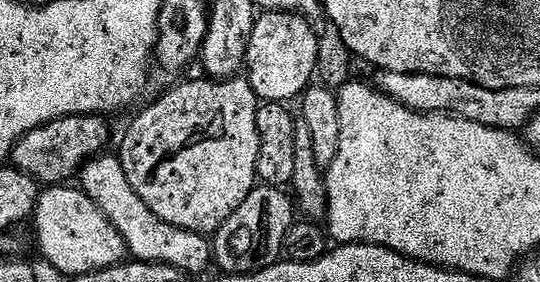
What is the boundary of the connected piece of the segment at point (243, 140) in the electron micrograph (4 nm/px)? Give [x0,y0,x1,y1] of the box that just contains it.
[119,78,259,233]

